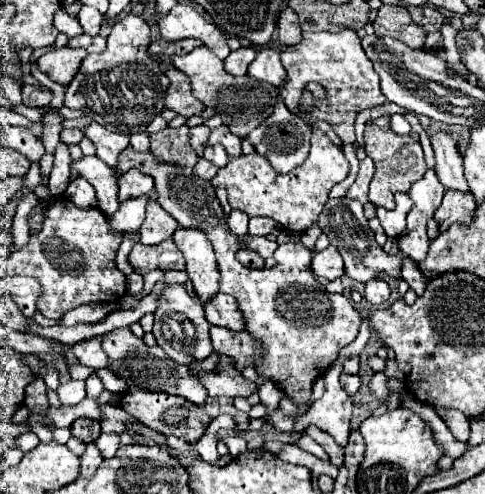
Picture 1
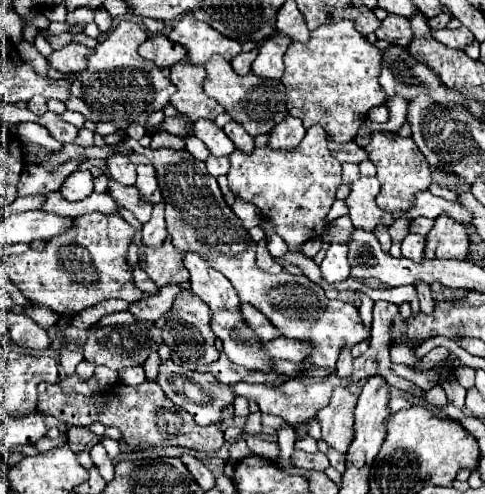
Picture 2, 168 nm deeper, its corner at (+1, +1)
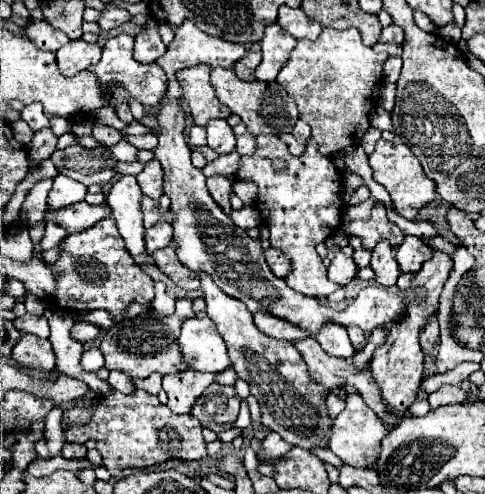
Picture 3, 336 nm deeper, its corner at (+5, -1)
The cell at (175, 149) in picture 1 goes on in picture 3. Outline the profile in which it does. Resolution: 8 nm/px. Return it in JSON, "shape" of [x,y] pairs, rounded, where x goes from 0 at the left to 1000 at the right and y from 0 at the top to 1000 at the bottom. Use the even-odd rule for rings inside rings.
{"shape":[[[301,269],[301,273],[256,273],[256,281],[285,298],[285,302],[322,302],[322,273],[318,269]]]}

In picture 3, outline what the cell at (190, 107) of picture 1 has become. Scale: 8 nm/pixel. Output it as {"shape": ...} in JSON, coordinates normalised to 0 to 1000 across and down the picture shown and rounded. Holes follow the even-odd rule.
{"shape":[[[404,132],[371,144],[363,160],[379,180],[379,209],[388,213],[404,253],[425,253],[441,237],[470,241],[478,225],[445,200],[445,184],[433,168],[433,136]]]}

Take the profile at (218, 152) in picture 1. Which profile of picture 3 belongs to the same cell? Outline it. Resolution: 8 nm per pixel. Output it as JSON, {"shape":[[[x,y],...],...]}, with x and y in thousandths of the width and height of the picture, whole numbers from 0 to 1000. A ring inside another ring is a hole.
{"shape":[[[437,241],[429,253],[429,298],[445,310],[478,310],[487,302],[487,277],[466,241]]]}

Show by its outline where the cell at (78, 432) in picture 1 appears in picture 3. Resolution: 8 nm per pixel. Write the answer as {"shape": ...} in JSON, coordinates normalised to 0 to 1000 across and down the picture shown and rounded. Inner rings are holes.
{"shape":[[[136,897],[128,909],[132,929],[173,929],[173,921],[177,921],[177,905],[161,897]]]}

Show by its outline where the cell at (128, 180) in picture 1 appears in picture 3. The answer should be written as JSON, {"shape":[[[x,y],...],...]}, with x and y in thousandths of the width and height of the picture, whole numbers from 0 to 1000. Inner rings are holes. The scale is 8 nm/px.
{"shape":[[[322,322],[305,326],[297,346],[285,350],[280,362],[285,362],[285,374],[297,395],[305,395],[313,403],[330,403],[330,395],[334,395],[334,338]]]}

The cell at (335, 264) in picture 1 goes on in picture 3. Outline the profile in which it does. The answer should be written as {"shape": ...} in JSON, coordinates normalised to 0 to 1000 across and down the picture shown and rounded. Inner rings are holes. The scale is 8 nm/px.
{"shape":[[[722,496],[693,508],[693,516],[689,516],[689,524],[685,524],[680,540],[676,540],[676,565],[680,569],[689,569],[697,577],[718,577],[734,561],[738,540],[734,540],[734,532],[726,524],[726,512],[730,512],[730,504]]]}

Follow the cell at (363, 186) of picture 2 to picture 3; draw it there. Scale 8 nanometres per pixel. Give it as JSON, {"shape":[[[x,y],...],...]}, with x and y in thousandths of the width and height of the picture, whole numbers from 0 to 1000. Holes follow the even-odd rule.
{"shape":[[[775,411],[767,423],[767,439],[763,447],[722,447],[713,460],[718,472],[730,472],[746,484],[746,496],[767,508],[775,500],[775,492],[784,492],[788,484],[796,484],[812,504],[829,496],[833,472],[825,468],[825,460],[816,451],[804,451],[796,439],[796,423],[788,411]]]}

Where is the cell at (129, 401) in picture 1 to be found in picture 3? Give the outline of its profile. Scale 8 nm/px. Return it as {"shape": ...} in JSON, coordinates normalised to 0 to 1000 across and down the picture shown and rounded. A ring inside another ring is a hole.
{"shape":[[[280,787],[272,800],[227,791],[227,800],[210,804],[181,860],[136,868],[132,881],[140,897],[177,897],[181,889],[194,889],[198,909],[210,921],[210,941],[231,966],[243,966],[256,949],[313,945],[346,929],[404,933],[425,925],[425,893],[416,885],[412,852],[396,840],[371,844],[355,836],[322,800],[293,787]]]}

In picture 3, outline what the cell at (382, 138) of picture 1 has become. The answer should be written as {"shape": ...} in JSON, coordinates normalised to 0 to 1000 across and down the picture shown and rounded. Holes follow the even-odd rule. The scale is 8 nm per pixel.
{"shape":[[[784,281],[775,289],[775,306],[763,314],[763,334],[771,342],[771,366],[796,379],[796,387],[808,399],[812,423],[829,439],[854,443],[870,419],[878,419],[882,411],[899,403],[899,370],[874,354],[866,326],[854,318],[854,310],[833,289],[825,285],[804,289],[804,285]]]}

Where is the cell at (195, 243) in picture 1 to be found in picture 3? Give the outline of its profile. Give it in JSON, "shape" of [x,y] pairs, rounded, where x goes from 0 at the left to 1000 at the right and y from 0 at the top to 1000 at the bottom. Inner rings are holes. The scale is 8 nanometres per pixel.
{"shape":[[[416,553],[408,561],[416,589],[425,593],[421,609],[429,642],[441,650],[454,682],[470,702],[478,743],[491,763],[515,779],[520,800],[536,816],[540,860],[557,872],[569,872],[590,897],[606,905],[623,905],[631,913],[647,905],[676,905],[680,868],[689,856],[672,824],[676,787],[639,763],[635,743],[606,694],[544,678],[536,666],[528,666],[520,634],[499,609],[487,609],[454,589],[429,557]]]}

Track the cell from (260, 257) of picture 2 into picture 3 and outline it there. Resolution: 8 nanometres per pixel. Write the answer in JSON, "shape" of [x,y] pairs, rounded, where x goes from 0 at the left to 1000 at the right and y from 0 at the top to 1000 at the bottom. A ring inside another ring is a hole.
{"shape":[[[557,500],[544,508],[544,516],[548,516],[548,528],[553,528],[561,553],[569,553],[569,561],[590,561],[602,549],[602,528],[594,524],[594,516],[577,512],[577,504]]]}

